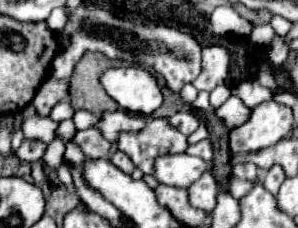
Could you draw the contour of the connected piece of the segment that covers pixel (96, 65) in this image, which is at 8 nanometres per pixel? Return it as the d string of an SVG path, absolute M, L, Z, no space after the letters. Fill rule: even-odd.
M85 53L85 57L77 63L71 75L71 103L75 109L87 109L93 113L117 111L119 105L115 99L103 91L99 83L99 75L113 67L127 67L127 61L113 61L101 53Z

